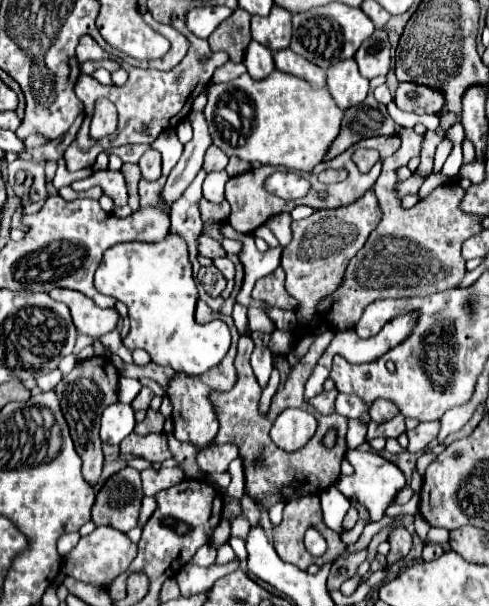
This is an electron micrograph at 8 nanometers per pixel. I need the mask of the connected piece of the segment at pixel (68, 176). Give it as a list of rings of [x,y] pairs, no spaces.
[[[62,156],[57,163],[57,175],[53,179],[53,187],[59,191],[61,187],[69,185],[71,181],[84,179],[93,173],[93,170],[82,169],[76,172],[67,171],[66,161]]]

